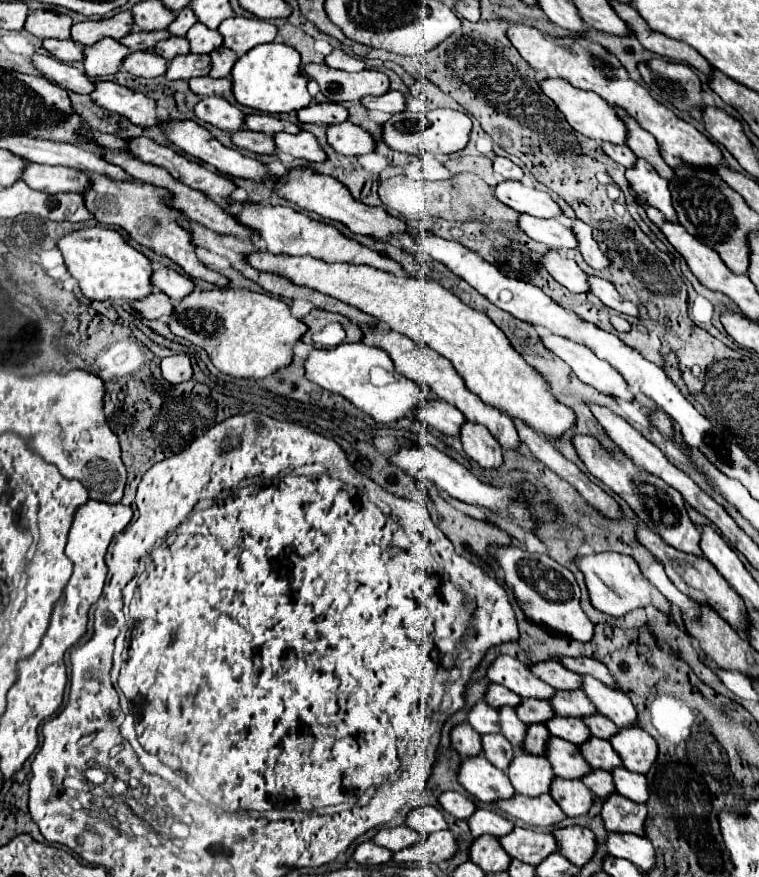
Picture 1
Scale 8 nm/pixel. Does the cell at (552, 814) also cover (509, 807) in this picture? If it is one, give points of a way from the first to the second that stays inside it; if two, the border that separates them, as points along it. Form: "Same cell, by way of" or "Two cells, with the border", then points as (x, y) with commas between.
Same cell, by way of (530, 813)

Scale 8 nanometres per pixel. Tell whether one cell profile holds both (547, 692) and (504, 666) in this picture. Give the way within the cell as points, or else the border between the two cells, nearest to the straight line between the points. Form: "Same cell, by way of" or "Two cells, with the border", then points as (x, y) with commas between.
Same cell, by way of (522, 682)

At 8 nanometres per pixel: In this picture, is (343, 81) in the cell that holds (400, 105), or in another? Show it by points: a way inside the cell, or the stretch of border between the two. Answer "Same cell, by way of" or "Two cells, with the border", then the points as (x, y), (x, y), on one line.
Two cells, with the border (361, 101), (362, 98), (368, 96), (384, 95), (386, 94), (386, 92), (389, 92), (389, 89)

